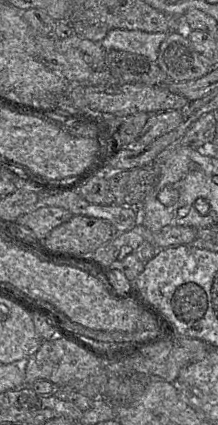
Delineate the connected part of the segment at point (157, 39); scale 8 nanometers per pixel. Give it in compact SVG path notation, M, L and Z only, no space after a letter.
M112 29L100 45L105 50L127 51L157 62L160 45L168 34L166 32L148 33L139 30Z

